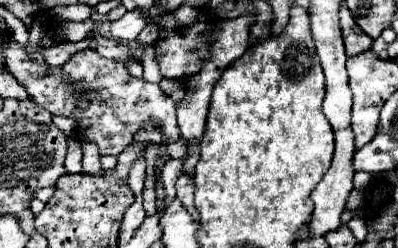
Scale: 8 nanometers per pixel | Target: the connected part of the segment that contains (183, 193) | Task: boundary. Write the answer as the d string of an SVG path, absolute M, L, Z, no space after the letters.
M181 173L179 181L177 181L177 199L191 213L191 217L197 221L199 219L199 211L193 205L193 179L189 179L185 173Z

